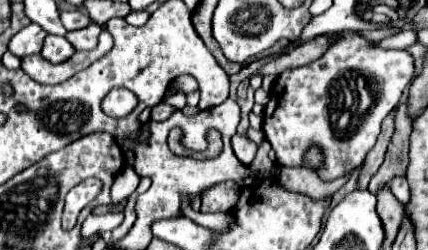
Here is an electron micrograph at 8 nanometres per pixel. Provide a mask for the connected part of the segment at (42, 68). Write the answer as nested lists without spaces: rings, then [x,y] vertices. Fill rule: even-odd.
[[[103,29],[101,35],[99,35],[99,45],[91,51],[75,53],[71,59],[67,59],[59,65],[53,65],[49,61],[45,61],[41,55],[27,55],[27,57],[21,59],[21,69],[33,81],[39,81],[43,85],[57,85],[57,83],[67,81],[69,77],[73,77],[77,71],[89,67],[91,63],[95,63],[103,55],[107,55],[107,51],[111,51],[111,47],[113,47],[111,33],[107,29]]]

